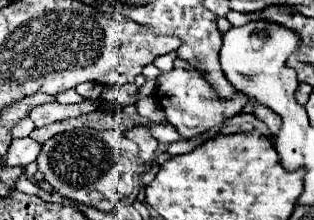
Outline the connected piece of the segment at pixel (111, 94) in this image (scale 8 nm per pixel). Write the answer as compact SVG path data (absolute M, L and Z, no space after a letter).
M123 84L123 86L107 86L103 92L103 100L117 102L117 104L137 104L137 84Z

